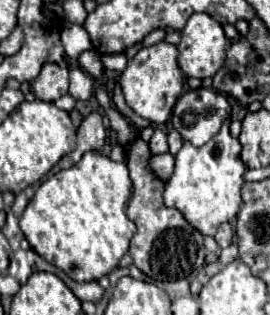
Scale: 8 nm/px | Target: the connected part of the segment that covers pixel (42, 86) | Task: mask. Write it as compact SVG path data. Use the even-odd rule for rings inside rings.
M44 64L38 78L32 82L32 90L38 100L54 102L68 94L68 68L58 64Z

